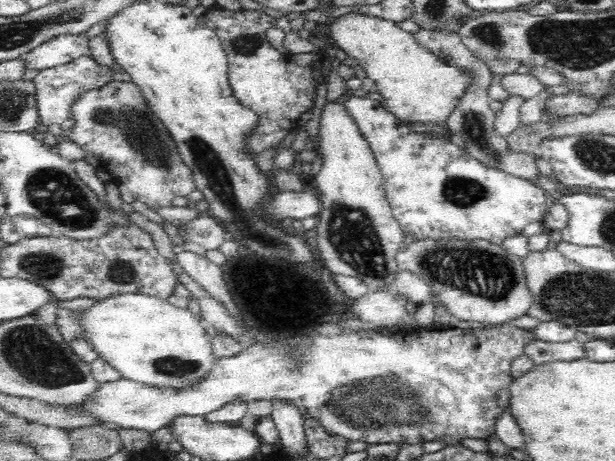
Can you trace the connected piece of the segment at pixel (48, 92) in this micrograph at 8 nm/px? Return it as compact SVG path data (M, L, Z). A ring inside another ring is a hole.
M81 56L68 64L41 70L33 79L36 84L37 113L40 129L45 129L52 124L61 124L71 115L71 106L80 94L98 88L106 82L114 81L114 70L108 67L98 67L91 56Z

